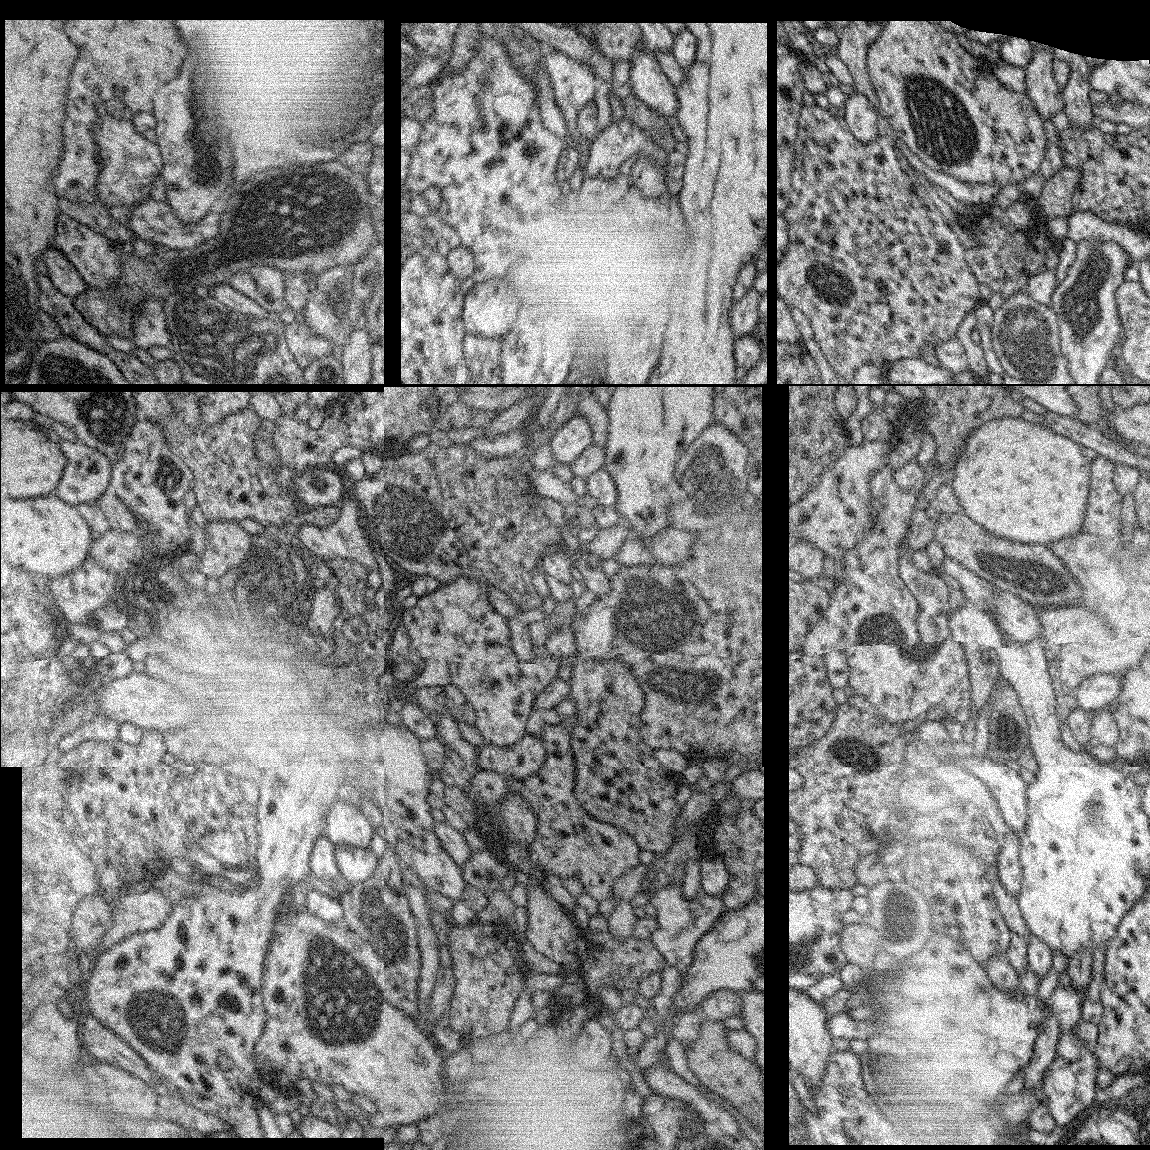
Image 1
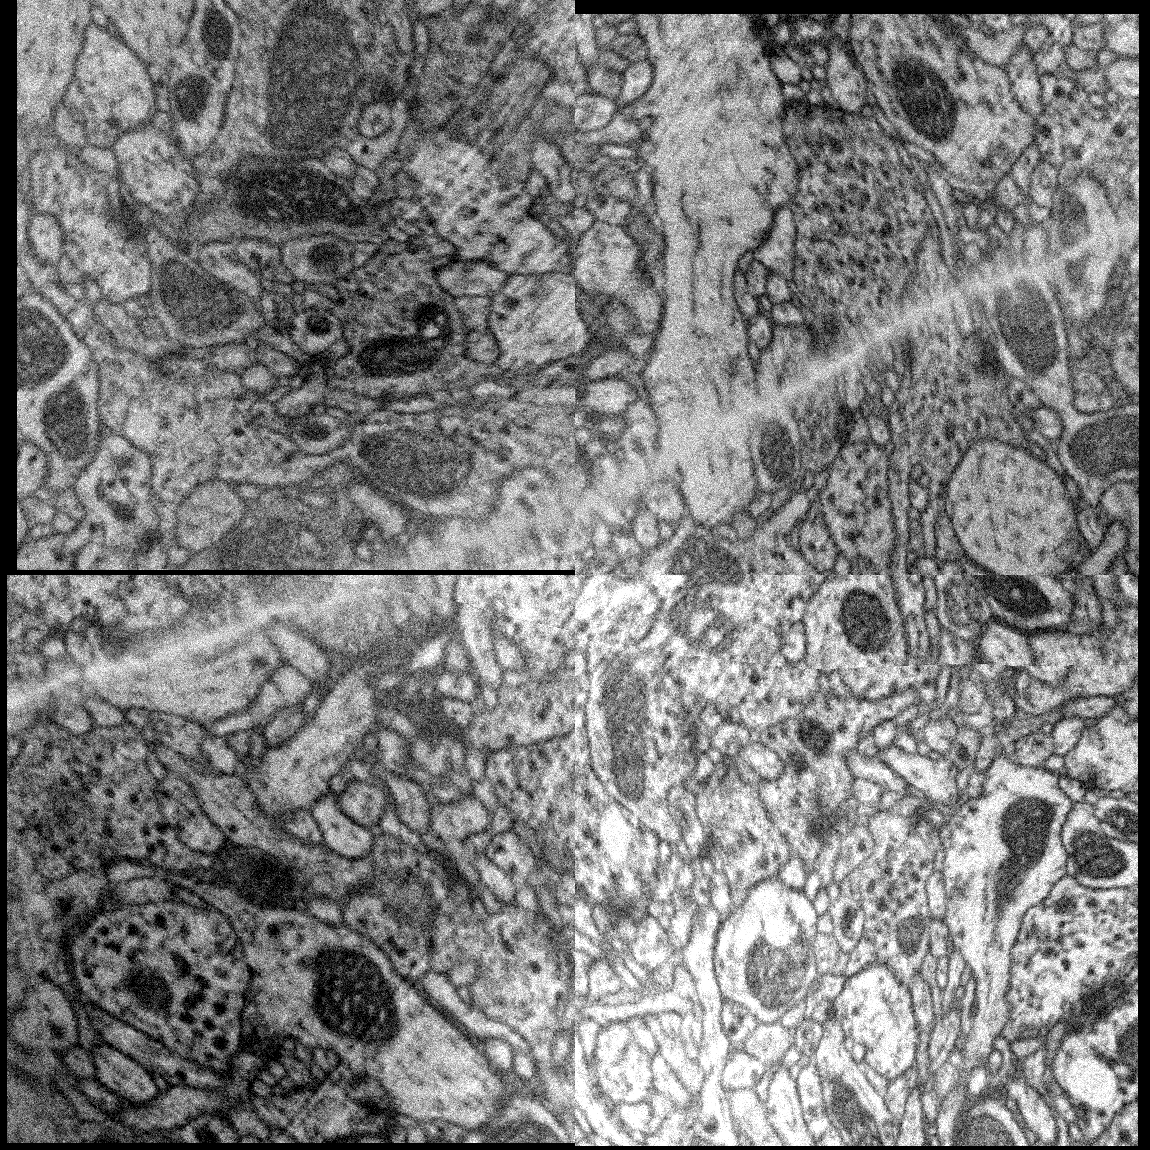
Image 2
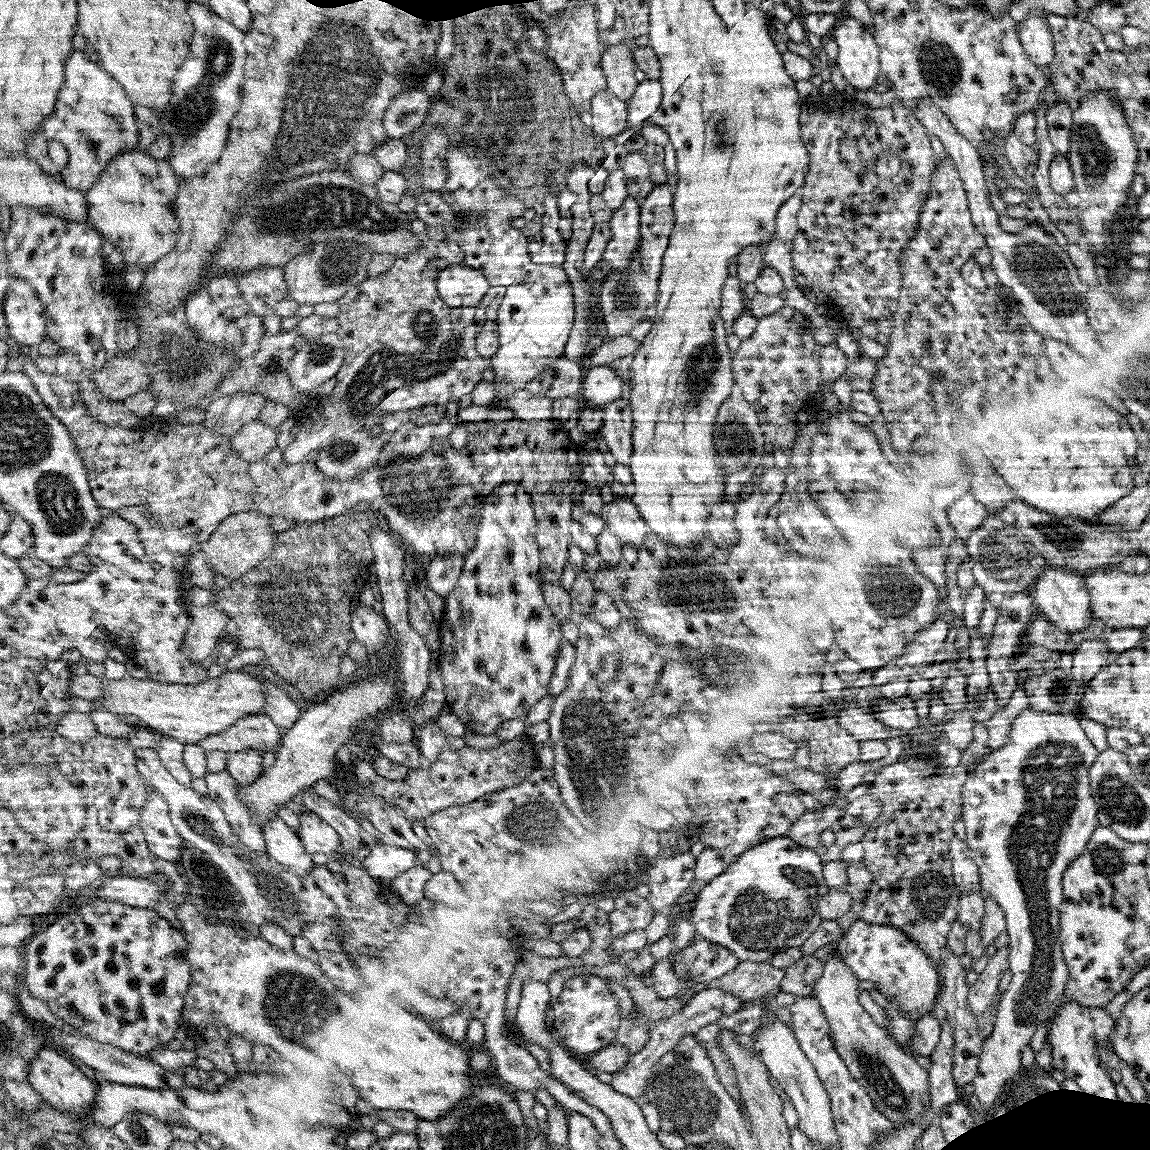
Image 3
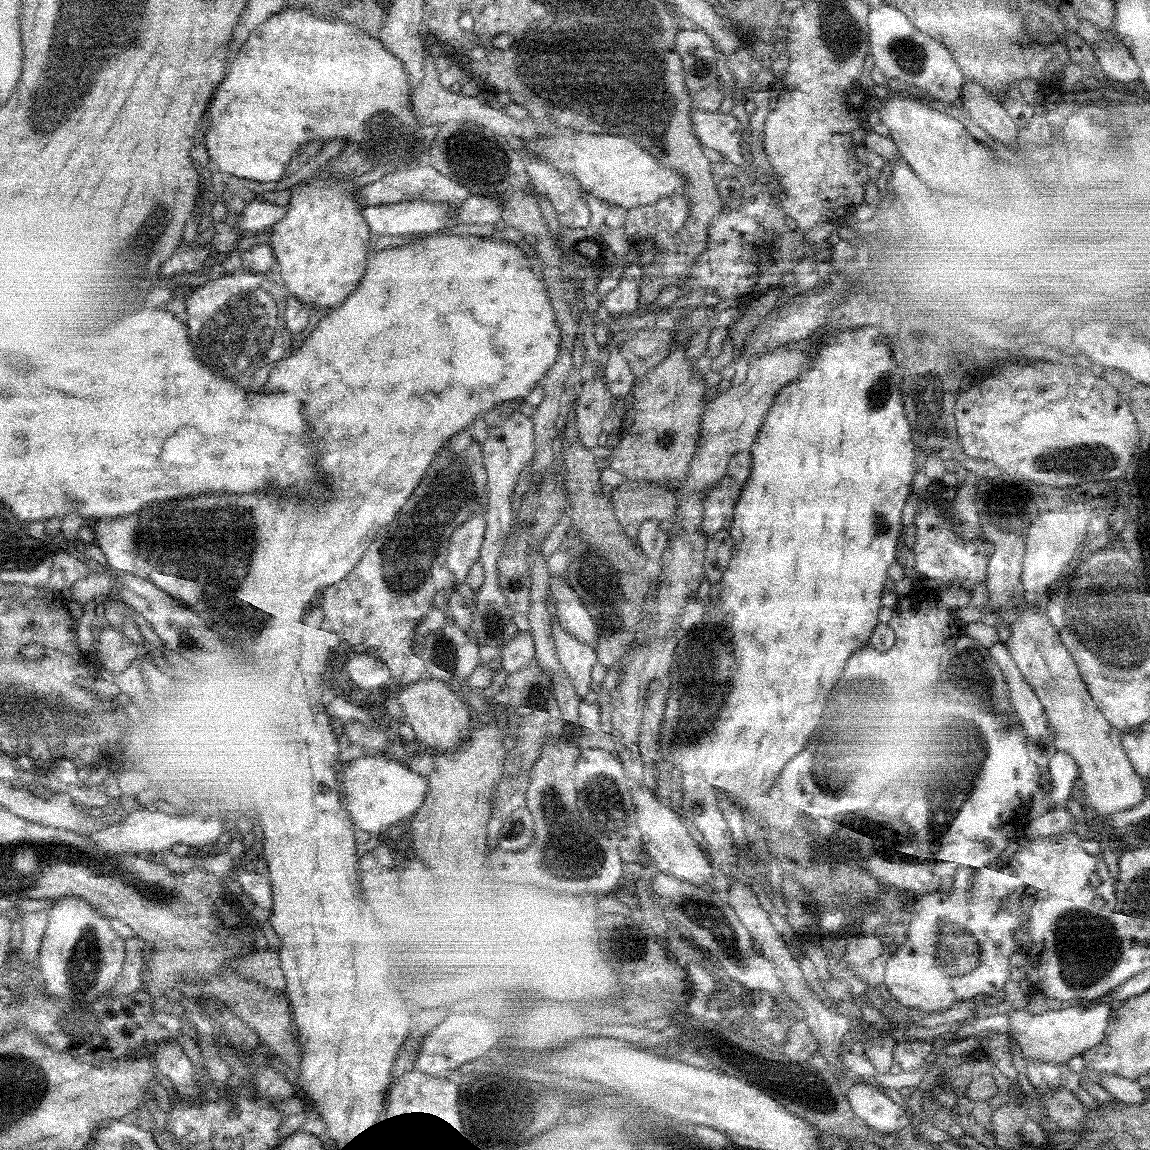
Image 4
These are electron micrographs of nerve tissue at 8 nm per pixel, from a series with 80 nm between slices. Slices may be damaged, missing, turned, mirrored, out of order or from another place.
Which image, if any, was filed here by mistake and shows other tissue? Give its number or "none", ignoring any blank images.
4

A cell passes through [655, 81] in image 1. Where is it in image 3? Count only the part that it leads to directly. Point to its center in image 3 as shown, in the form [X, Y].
[610, 117]

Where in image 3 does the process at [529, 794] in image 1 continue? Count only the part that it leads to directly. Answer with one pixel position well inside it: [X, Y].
[518, 848]

